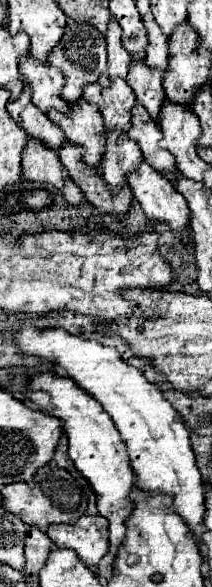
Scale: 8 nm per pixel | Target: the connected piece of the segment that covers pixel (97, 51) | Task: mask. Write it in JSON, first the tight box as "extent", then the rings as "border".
{"extent":[50,20,108,104],"border":[[[68,20],[66,24],[66,32],[62,36],[62,42],[56,46],[56,50],[50,54],[50,66],[56,66],[62,70],[66,84],[60,92],[62,100],[66,100],[66,104],[76,104],[82,98],[82,90],[88,84],[94,84],[108,68],[108,60],[106,60],[106,40],[102,38],[102,34],[90,26],[90,24],[78,24],[74,20]]]}

